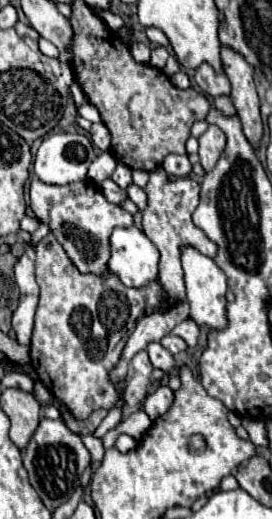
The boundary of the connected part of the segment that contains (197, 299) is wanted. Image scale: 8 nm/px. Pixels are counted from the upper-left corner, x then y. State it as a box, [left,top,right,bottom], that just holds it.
[181,246,227,328]

